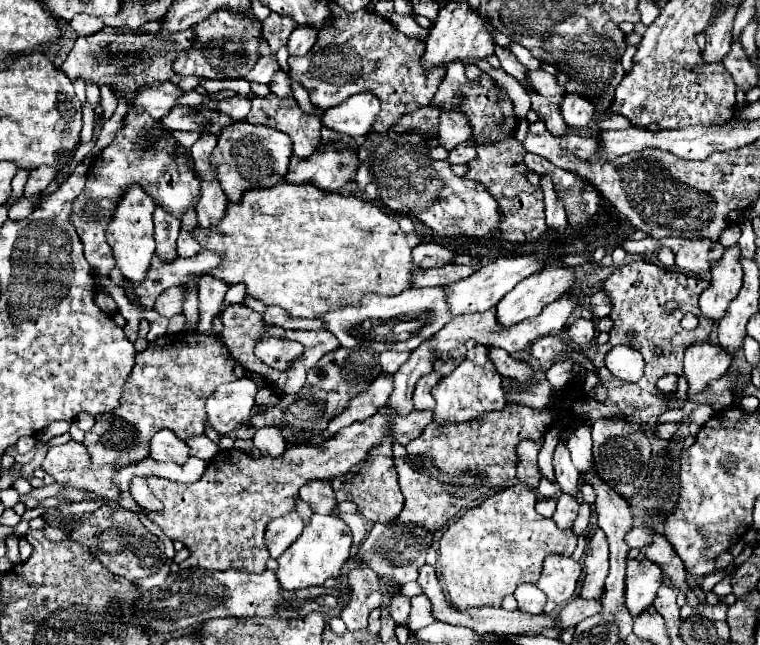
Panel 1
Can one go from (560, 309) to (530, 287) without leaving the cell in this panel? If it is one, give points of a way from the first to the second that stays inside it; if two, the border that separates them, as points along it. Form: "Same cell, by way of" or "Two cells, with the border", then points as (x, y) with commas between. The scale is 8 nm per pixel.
Two cells, with the border (495, 308), (497, 322), (505, 328), (510, 328), (511, 326), (523, 323), (526, 319), (539, 316), (548, 303), (560, 299)

